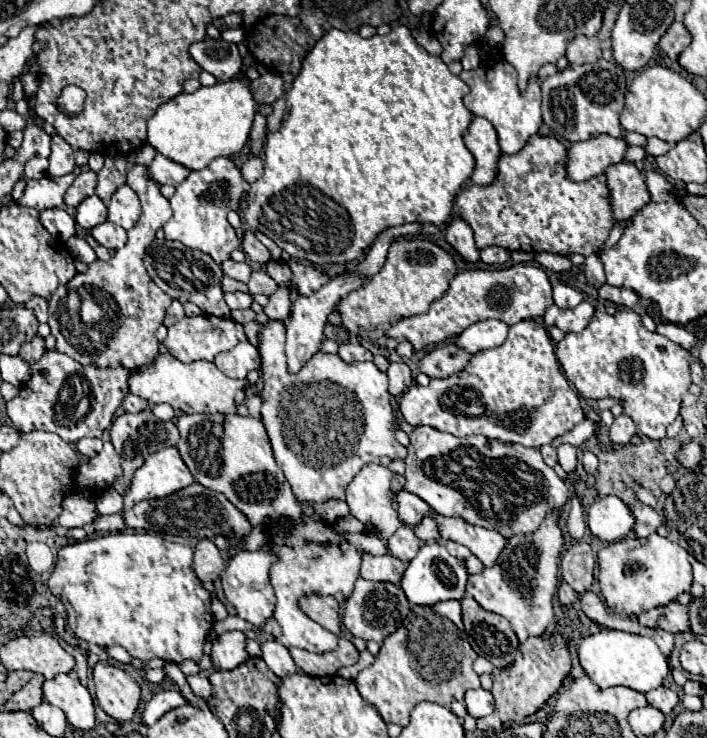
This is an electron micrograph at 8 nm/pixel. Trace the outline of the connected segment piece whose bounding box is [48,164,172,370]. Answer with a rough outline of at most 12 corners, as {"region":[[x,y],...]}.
{"region":[[144,164],[142,216],[126,248],[68,282],[48,324],[56,350],[136,370],[158,356],[172,298],[142,264],[172,218]]}

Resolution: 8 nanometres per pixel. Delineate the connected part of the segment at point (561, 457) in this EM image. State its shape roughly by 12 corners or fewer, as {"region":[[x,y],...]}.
{"region":[[570,444],[557,448],[558,463],[568,473],[577,466],[577,450]]}

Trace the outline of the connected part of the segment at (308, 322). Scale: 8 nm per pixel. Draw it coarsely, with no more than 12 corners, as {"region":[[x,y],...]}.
{"region":[[338,274],[300,296],[286,326],[288,370],[298,372],[324,340],[328,312],[366,278]]}

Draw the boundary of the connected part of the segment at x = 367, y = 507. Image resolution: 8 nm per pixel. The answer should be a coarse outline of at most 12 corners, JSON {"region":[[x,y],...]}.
{"region":[[366,464],[346,488],[350,514],[382,540],[402,526],[404,476]]}

